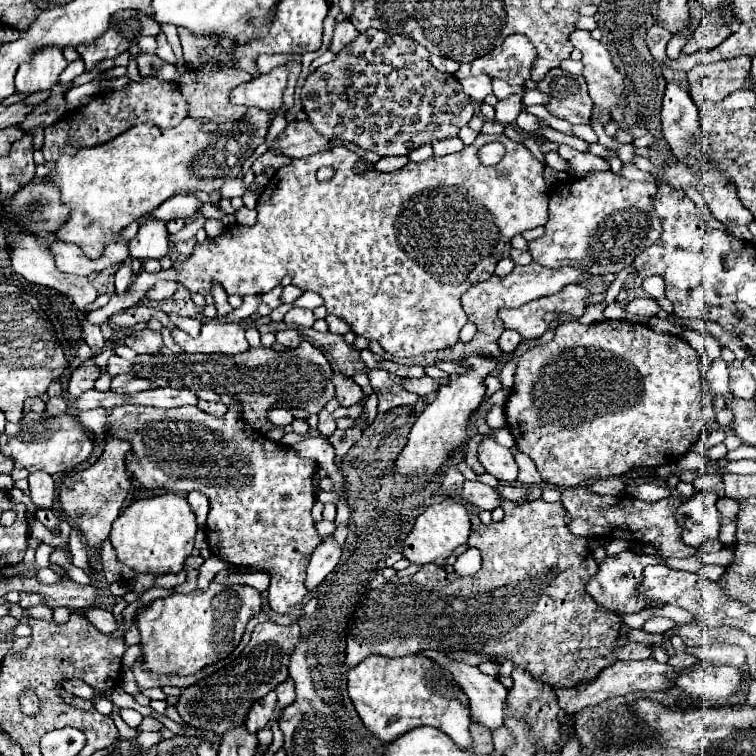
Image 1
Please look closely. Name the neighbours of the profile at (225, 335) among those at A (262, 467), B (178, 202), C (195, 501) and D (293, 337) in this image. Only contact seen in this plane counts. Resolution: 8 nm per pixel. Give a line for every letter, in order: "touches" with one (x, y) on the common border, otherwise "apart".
A: apart
B: apart
C: apart
D: apart

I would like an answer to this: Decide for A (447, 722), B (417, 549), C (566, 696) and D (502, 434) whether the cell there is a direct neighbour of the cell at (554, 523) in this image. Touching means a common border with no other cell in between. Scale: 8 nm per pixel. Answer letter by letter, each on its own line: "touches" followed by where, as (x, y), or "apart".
A: touches (385, 655)
B: touches (433, 563)
C: touches (601, 670)
D: apart

